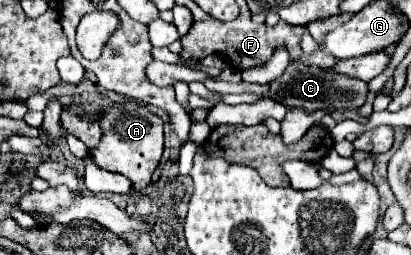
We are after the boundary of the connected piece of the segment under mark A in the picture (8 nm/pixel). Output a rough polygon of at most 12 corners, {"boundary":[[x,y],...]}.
{"boundary":[[129,101],[99,117],[93,163],[151,183],[163,121]]}

